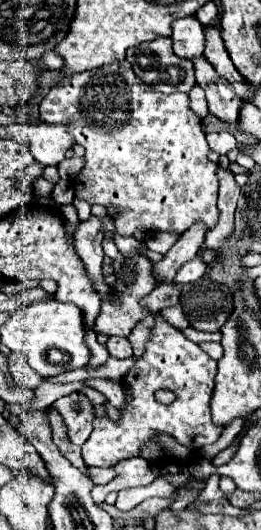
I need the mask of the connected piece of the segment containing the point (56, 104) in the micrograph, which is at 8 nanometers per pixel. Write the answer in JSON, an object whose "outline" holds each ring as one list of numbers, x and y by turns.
{"outline":[[123,61,95,71,83,71,83,75,67,79,67,83,59,83,59,87,53,87,41,101,39,111,45,123,65,125,75,143,85,147,85,167,73,181,75,197,89,205,115,207,117,213,111,217,115,221,115,235,133,237,137,231,183,235,195,223,203,223,207,229,219,223,219,165,207,157,211,147,201,131,199,115,189,107,187,93,163,95,139,81,131,65]]}

